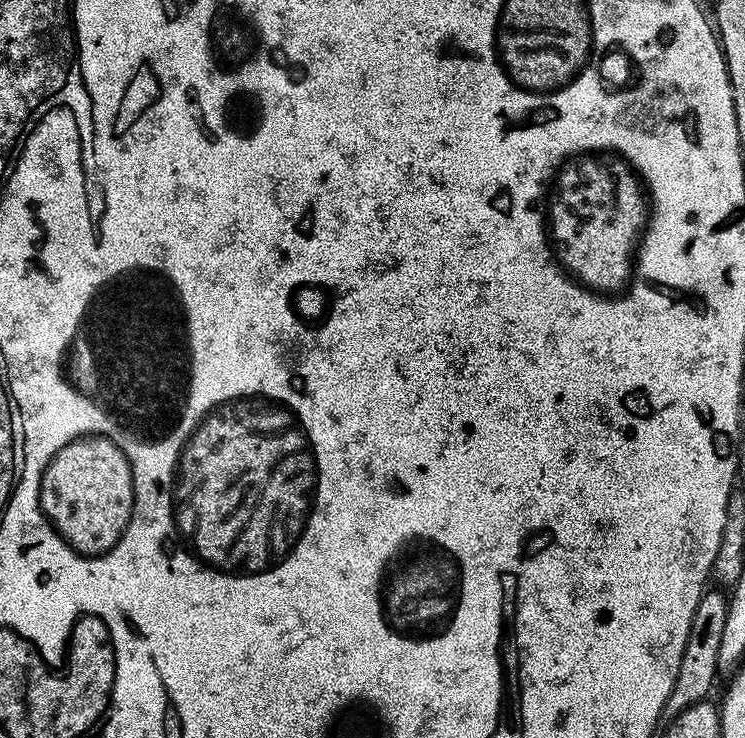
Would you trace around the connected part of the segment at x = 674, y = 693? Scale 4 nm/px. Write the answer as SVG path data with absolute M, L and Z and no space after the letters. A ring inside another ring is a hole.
M712 590L705 591L690 622L690 634L686 638L686 650L682 654L682 666L678 666L678 678L674 682L674 690L670 690L670 698L666 698L666 706L660 715L661 721L671 722L688 707L709 699L708 691L720 672L718 646L722 646L722 626L726 626L727 613L728 596Z

